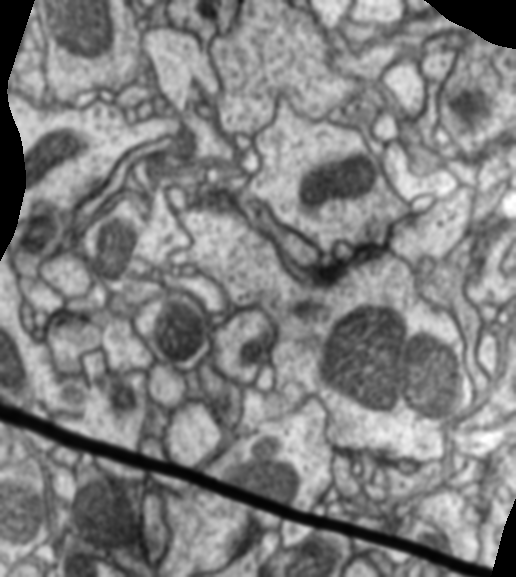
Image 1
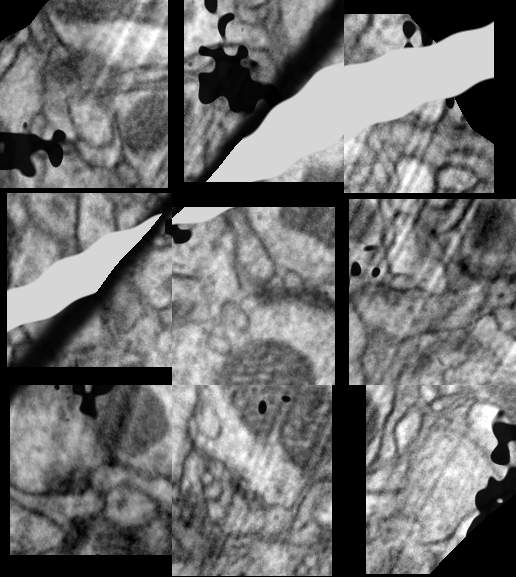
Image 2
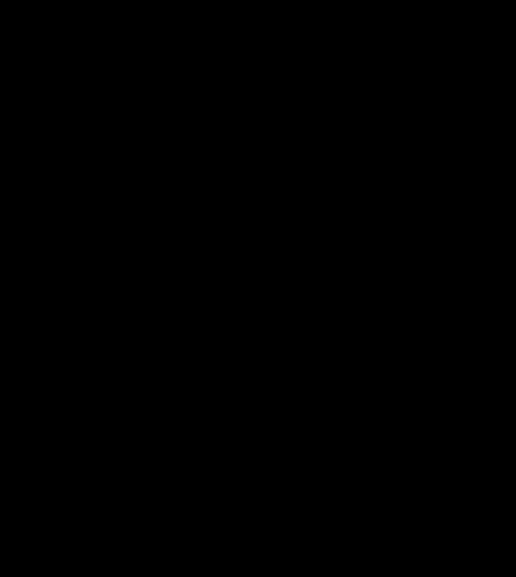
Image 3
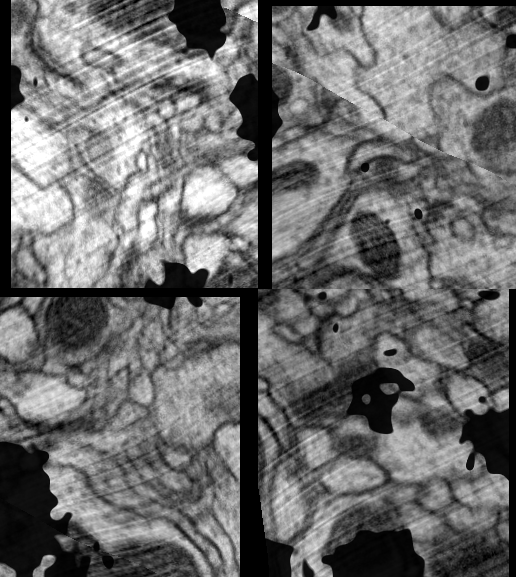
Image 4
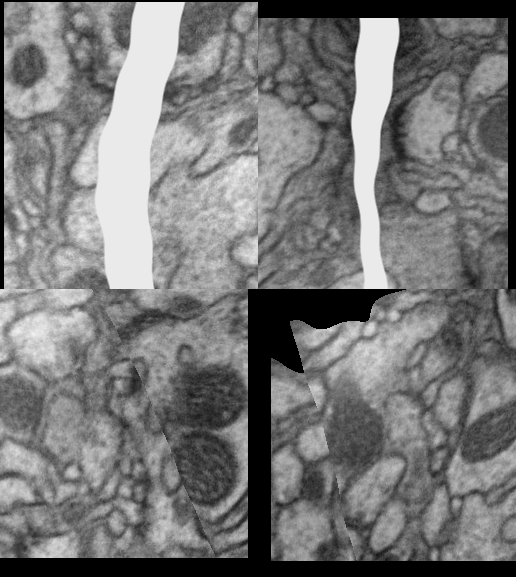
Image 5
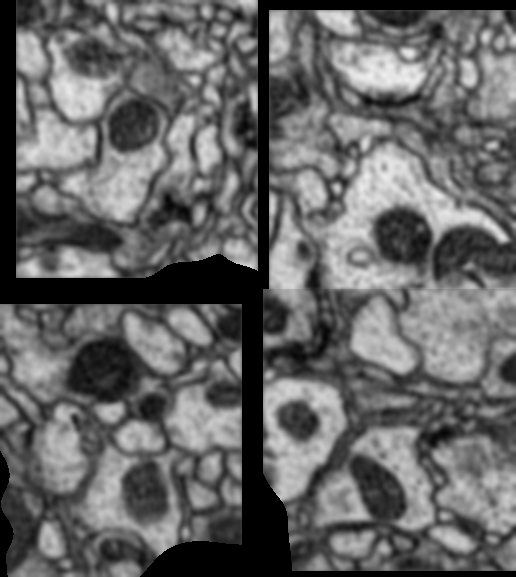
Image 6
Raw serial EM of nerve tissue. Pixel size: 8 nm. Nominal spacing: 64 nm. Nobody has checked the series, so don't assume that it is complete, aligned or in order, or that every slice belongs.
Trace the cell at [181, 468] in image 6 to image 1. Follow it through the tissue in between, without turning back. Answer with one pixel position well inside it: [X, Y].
[63, 453]

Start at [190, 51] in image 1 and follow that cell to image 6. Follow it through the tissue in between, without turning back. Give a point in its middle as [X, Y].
[376, 340]

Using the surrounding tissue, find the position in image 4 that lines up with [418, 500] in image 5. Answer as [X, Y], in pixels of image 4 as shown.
[416, 316]

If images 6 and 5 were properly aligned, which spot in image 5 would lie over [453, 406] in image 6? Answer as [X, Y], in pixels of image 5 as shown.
[40, 227]

